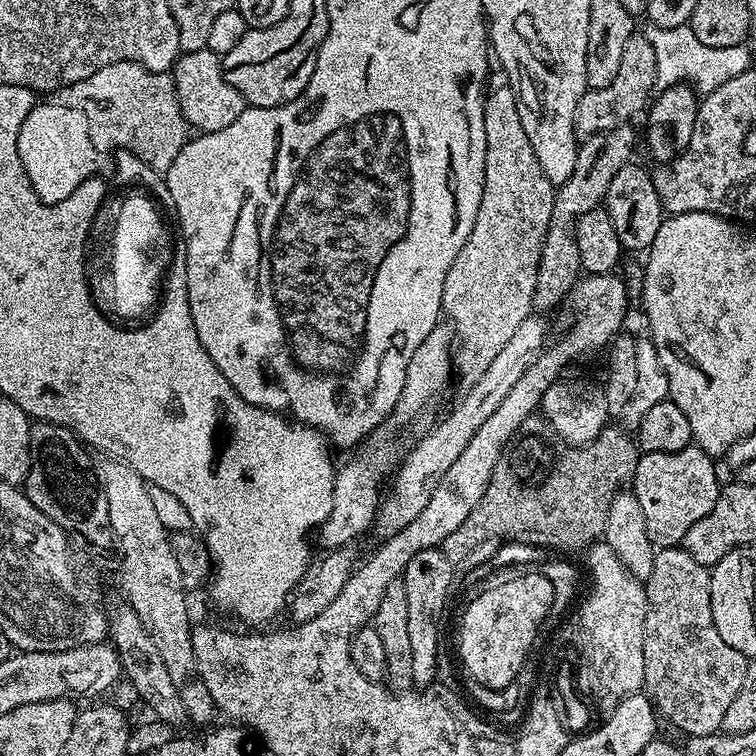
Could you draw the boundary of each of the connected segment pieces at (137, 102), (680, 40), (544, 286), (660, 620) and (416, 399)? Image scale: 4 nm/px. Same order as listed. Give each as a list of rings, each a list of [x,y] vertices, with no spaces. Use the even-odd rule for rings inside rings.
[[[120,61],[116,65],[103,66],[102,70],[91,74],[88,78],[83,78],[80,82],[74,82],[65,88],[58,88],[47,98],[41,99],[41,102],[33,103],[30,114],[26,114],[26,118],[22,122],[22,130],[18,134],[18,154],[20,155],[20,166],[24,169],[24,173],[28,176],[28,184],[38,194],[38,198],[43,204],[57,204],[66,198],[70,198],[70,194],[74,194],[74,190],[78,190],[78,186],[84,183],[86,173],[84,173],[84,164],[88,168],[104,168],[109,167],[110,157],[117,150],[133,152],[138,158],[142,158],[142,162],[146,162],[158,173],[167,173],[168,167],[174,162],[174,158],[178,158],[178,154],[184,149],[186,143],[186,125],[184,123],[184,115],[178,106],[178,98],[176,97],[176,87],[168,72],[151,72],[134,61]],[[84,128],[100,128],[96,132],[97,144],[92,148],[92,156],[88,156],[84,160]]]
[[[682,22],[673,28],[649,27],[646,35],[650,46],[654,46],[656,63],[656,88],[663,90],[676,84],[691,85],[697,93],[713,92],[722,82],[730,82],[738,74],[749,71],[752,56],[744,44],[738,46],[705,46],[698,42],[694,30]]]
[[[625,122],[614,126],[614,130],[602,130],[587,137],[578,147],[574,170],[555,189],[553,216],[550,218],[549,232],[545,236],[538,268],[538,286],[535,290],[537,309],[556,308],[563,300],[565,303],[571,297],[577,282],[582,279],[582,258],[578,256],[576,220],[582,214],[603,205],[610,190],[610,182],[614,182],[614,174],[618,174],[618,170],[622,170],[622,166],[626,166],[633,159],[636,132],[632,126],[631,123]]]
[[[682,546],[659,549],[654,558],[654,570],[650,570],[644,584],[644,593],[648,599],[644,631],[644,688],[647,695],[657,713],[667,723],[680,727],[689,737],[719,733],[724,727],[730,702],[738,698],[742,682],[746,682],[746,670],[750,660],[734,650],[734,646],[726,646],[722,634],[718,634],[718,626],[714,626],[714,614],[710,606],[709,569],[694,562],[694,558],[690,558],[690,554]]]
[[[438,322],[434,330],[422,338],[422,346],[412,351],[410,366],[404,375],[404,389],[396,398],[394,410],[389,412],[388,419],[373,431],[359,445],[356,457],[337,471],[332,485],[332,509],[328,522],[323,529],[324,536],[332,546],[351,545],[355,536],[371,529],[376,522],[376,513],[382,503],[380,487],[393,475],[398,464],[396,456],[396,435],[403,428],[411,426],[415,420],[420,420],[427,414],[428,408],[436,404],[436,399],[448,388],[448,383],[454,380],[454,329],[451,323]]]

